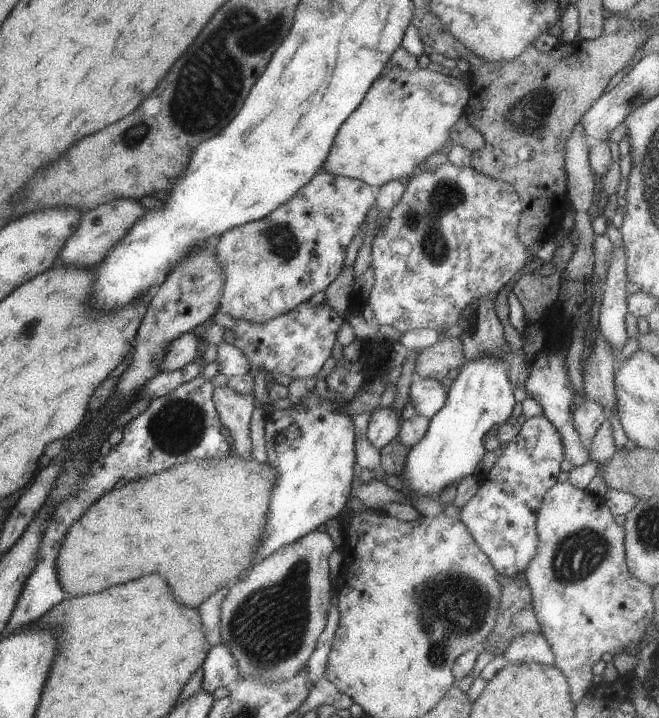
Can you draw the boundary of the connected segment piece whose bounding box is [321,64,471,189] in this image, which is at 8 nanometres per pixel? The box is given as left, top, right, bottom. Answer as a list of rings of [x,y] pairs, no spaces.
[[[398,64],[392,66],[383,76],[374,80],[360,106],[340,126],[321,171],[332,176],[360,180],[376,189],[402,176],[415,175],[432,154],[448,149],[450,129],[464,117],[470,94],[469,86],[458,78],[419,67],[409,71]]]

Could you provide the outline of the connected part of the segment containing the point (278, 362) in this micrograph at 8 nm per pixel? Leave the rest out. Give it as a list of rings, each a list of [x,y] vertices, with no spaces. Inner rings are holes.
[[[308,301],[300,302],[292,310],[264,324],[252,324],[242,318],[236,319],[231,329],[234,331],[233,346],[246,356],[248,373],[256,375],[258,371],[265,371],[265,374],[270,372],[271,376],[286,374],[291,381],[319,375],[325,362],[332,356],[337,332],[345,318],[340,316],[338,310],[330,308],[324,302],[312,306]]]

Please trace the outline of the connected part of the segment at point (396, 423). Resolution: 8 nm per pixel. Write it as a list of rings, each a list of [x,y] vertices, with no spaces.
[[[391,407],[373,410],[368,420],[366,440],[380,450],[391,444],[399,436],[400,416]]]

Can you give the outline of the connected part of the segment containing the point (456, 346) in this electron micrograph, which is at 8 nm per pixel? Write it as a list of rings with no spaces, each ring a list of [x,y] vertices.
[[[443,336],[437,344],[421,350],[420,355],[416,358],[416,377],[442,381],[444,377],[455,374],[466,362],[462,340],[460,338]]]

